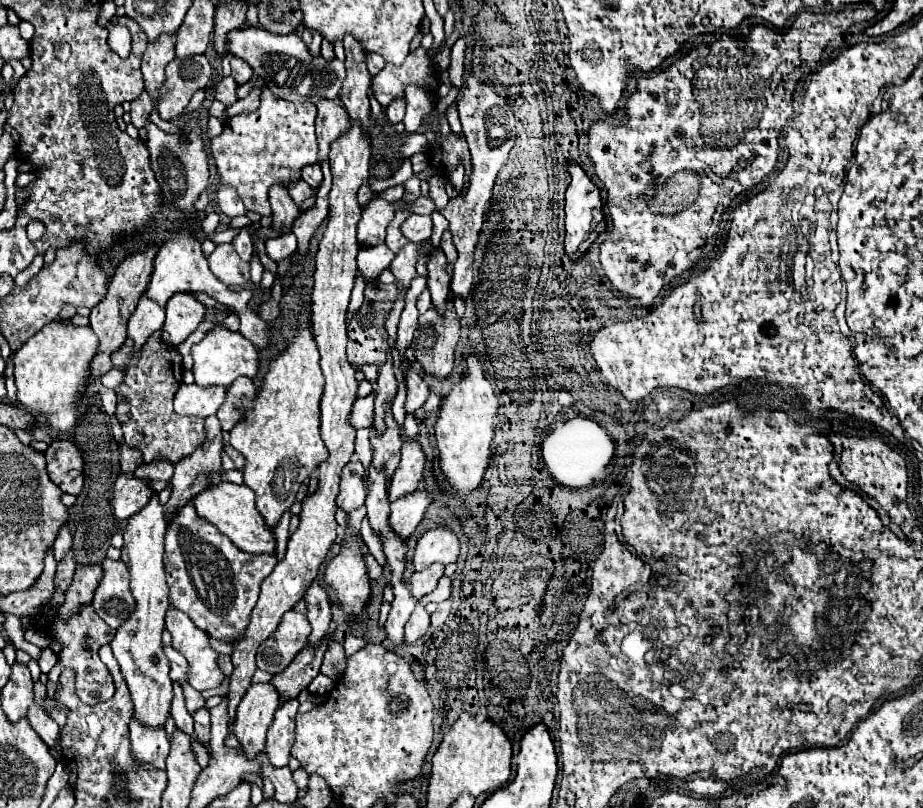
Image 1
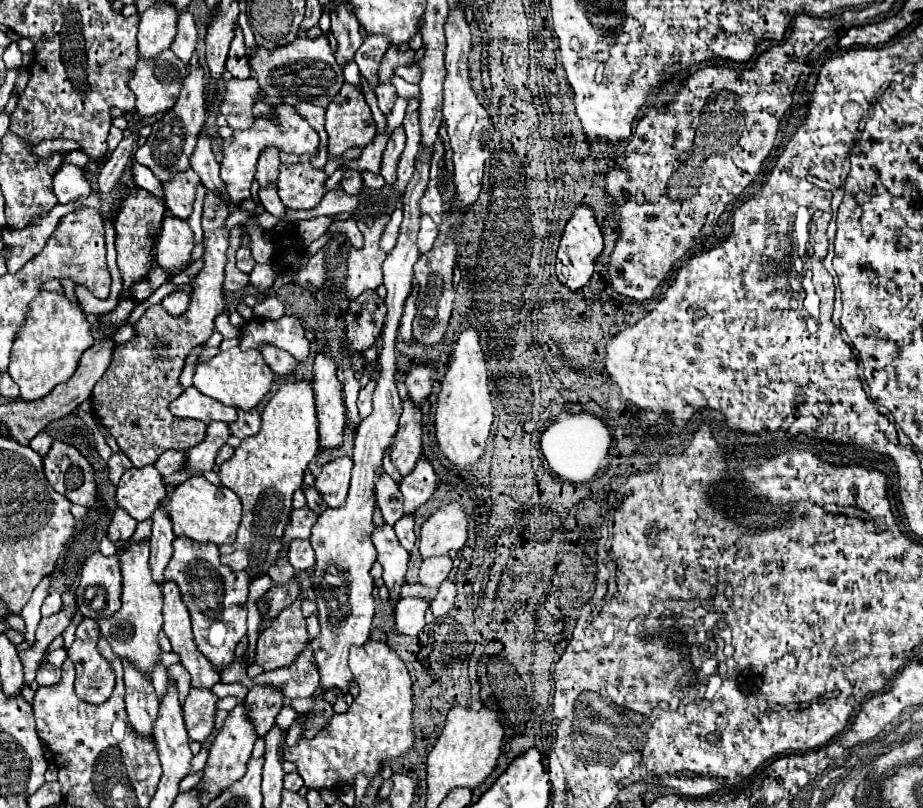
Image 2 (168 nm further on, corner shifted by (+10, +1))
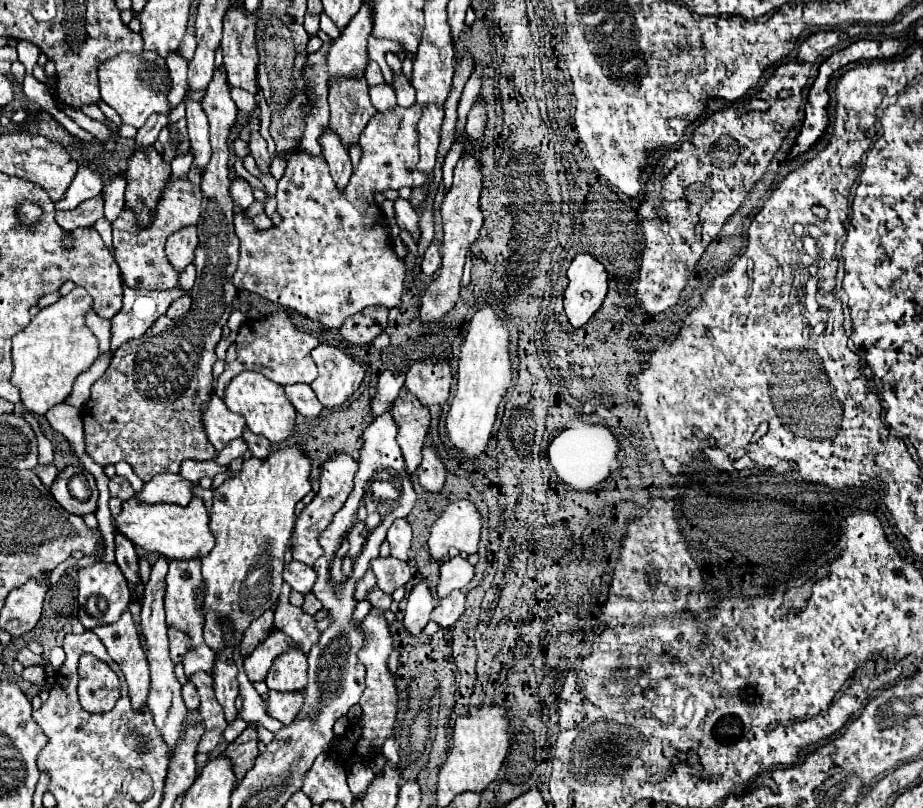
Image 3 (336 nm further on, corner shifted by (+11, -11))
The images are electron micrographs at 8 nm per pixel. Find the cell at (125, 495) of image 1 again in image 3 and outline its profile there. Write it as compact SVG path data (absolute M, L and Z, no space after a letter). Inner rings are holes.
M164 473L144 483L142 491L134 495L140 503L178 503L188 505L192 499L192 483L180 475Z

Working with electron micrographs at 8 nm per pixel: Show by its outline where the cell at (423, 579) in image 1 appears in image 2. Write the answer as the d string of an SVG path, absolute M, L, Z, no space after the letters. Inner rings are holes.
M449 555L429 557L423 561L419 571L419 583L425 587L439 587L451 573L453 559Z

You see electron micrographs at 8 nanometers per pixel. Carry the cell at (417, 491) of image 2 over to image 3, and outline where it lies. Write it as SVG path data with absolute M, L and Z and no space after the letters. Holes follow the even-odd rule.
M426 445L422 449L422 455L424 455L424 459L422 459L420 467L416 469L418 481L420 481L420 485L422 485L424 491L438 493L444 487L444 479L446 479L444 463L438 459L436 449L432 445Z

